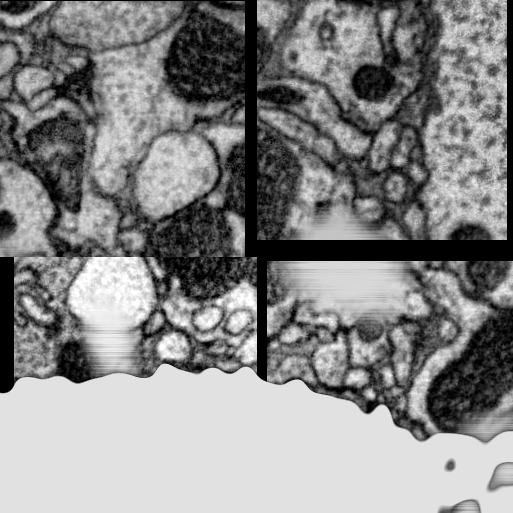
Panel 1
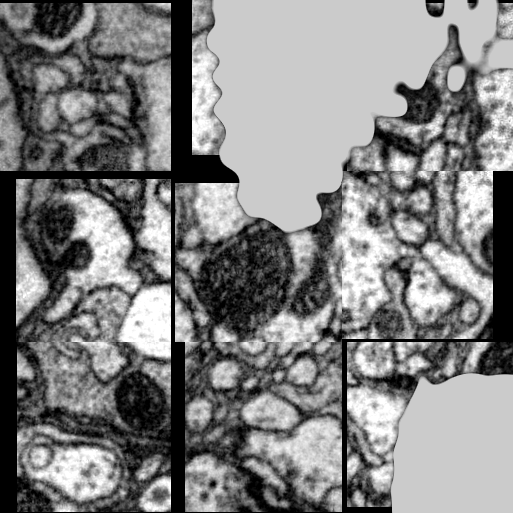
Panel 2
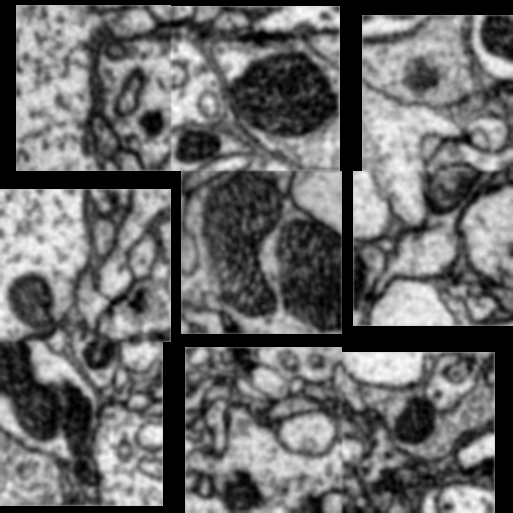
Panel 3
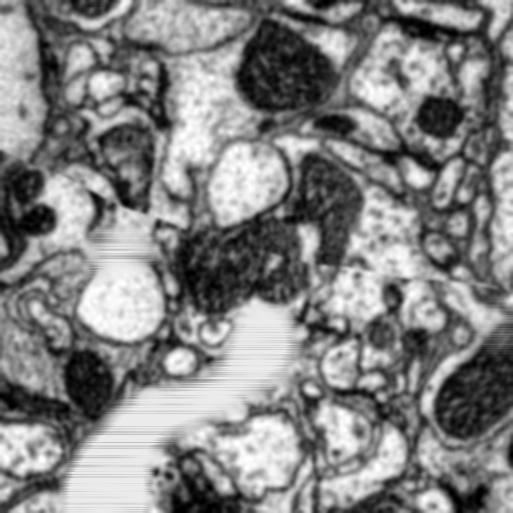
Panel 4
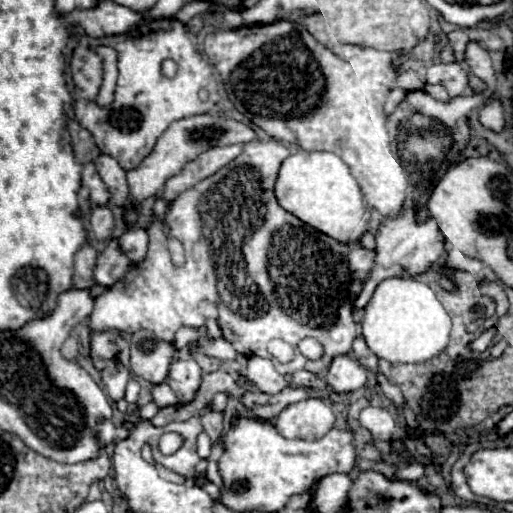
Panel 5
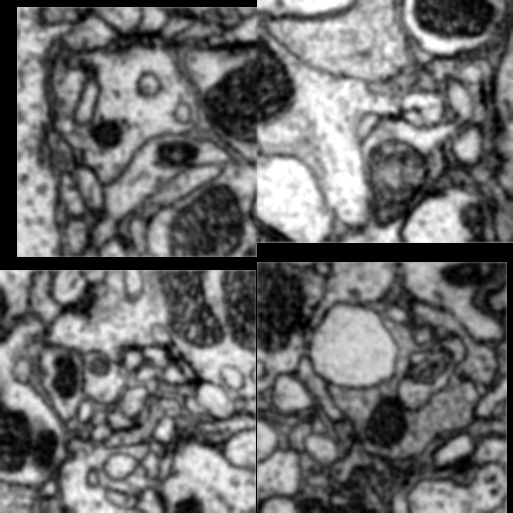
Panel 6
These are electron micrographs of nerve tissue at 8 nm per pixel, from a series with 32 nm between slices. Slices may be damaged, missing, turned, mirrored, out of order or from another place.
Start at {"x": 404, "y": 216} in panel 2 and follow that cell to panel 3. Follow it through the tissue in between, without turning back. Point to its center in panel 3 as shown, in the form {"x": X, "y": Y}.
{"x": 143, "y": 257}

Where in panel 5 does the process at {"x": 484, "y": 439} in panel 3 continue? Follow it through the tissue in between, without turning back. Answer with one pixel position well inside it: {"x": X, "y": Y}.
{"x": 512, "y": 421}

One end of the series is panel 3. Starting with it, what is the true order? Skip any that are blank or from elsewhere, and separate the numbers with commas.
3, 6, 5, 1, 4, 2

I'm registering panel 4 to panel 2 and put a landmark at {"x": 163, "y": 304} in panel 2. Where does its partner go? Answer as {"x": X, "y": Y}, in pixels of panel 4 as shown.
{"x": 125, "y": 277}

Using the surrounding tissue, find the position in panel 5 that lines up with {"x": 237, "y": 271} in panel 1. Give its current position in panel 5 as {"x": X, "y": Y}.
{"x": 281, "y": 301}

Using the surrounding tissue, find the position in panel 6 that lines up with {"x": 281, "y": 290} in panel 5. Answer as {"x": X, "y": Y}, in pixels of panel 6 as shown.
{"x": 235, "y": 318}

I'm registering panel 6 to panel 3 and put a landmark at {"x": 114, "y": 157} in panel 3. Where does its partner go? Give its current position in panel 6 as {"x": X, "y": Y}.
{"x": 71, "y": 169}

